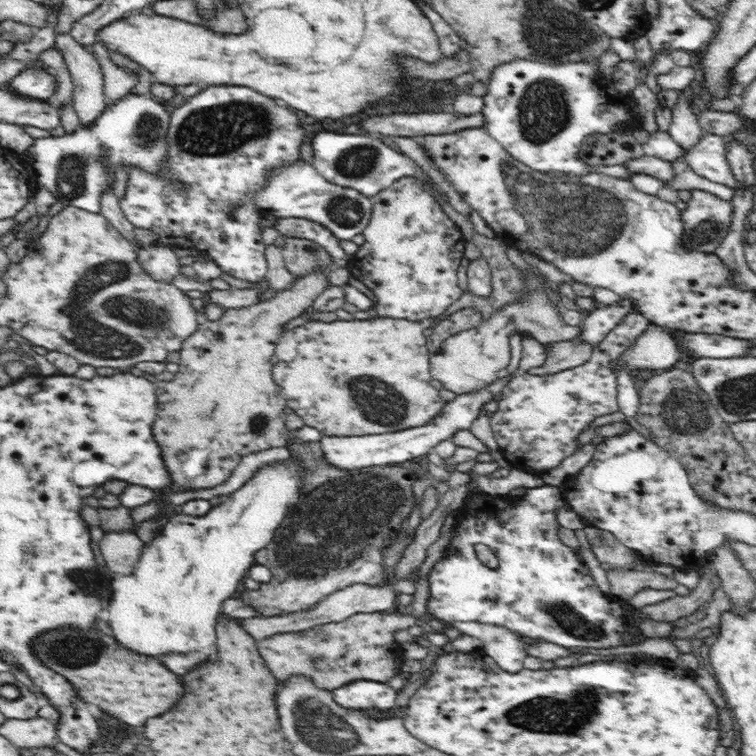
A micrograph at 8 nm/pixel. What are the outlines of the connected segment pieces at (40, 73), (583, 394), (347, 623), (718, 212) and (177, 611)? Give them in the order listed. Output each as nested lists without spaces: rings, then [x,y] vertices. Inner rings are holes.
[[[28,67],[20,71],[8,85],[10,88],[14,88],[12,91],[16,91],[18,95],[48,101],[53,98],[58,82],[48,70],[40,69],[40,67]]]
[[[630,312],[628,316],[622,318],[622,322],[616,328],[606,334],[606,338],[593,350],[588,362],[576,368],[568,368],[568,370],[554,372],[554,374],[546,374],[546,376],[536,376],[528,372],[514,373],[510,377],[511,382],[502,390],[499,408],[493,410],[491,416],[492,432],[504,459],[516,469],[542,475],[560,465],[565,458],[581,450],[582,445],[577,440],[578,435],[588,430],[596,418],[619,410],[617,378],[609,369],[609,364],[631,347],[634,340],[649,327],[650,323],[642,313]]]
[[[400,610],[378,613],[356,613],[342,622],[321,624],[300,632],[280,633],[258,641],[258,650],[270,672],[284,682],[292,674],[310,676],[320,687],[333,691],[353,680],[387,683],[400,674],[398,659],[403,648],[394,638],[395,630],[404,630],[418,622]]]
[[[692,189],[691,199],[682,206],[683,247],[692,252],[714,253],[728,234],[733,206],[718,196]]]
[[[291,456],[290,460],[286,462],[274,462],[274,464],[268,464],[260,468],[252,478],[248,479],[245,484],[238,488],[233,493],[222,499],[222,502],[216,506],[213,506],[205,516],[188,516],[182,514],[179,511],[172,511],[172,515],[168,520],[168,523],[160,527],[155,534],[155,537],[149,542],[144,544],[142,548],[142,554],[138,558],[138,562],[135,564],[135,569],[128,575],[114,575],[116,578],[112,580],[112,598],[106,602],[106,611],[104,614],[108,616],[108,622],[110,622],[110,628],[112,628],[112,636],[122,642],[126,648],[134,650],[134,652],[144,652],[148,656],[164,656],[168,652],[194,652],[198,648],[208,648],[216,642],[216,631],[214,630],[217,623],[218,615],[221,613],[222,604],[227,598],[234,596],[240,580],[246,576],[246,572],[249,572],[250,566],[254,564],[254,556],[260,548],[268,546],[272,542],[272,536],[276,532],[276,528],[282,524],[284,516],[286,516],[286,510],[288,506],[294,506],[300,498],[300,488],[302,488],[302,475],[300,475],[300,465],[303,463],[301,460],[297,460],[294,456]]]

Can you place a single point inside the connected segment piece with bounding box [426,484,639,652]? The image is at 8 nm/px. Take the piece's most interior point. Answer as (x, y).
(540, 589)

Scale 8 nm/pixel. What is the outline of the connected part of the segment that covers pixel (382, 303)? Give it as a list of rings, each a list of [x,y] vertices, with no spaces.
[[[405,177],[395,181],[392,186],[381,190],[378,194],[371,197],[371,199],[372,208],[370,222],[366,225],[366,228],[363,228],[362,232],[365,243],[358,246],[359,249],[350,256],[350,264],[348,264],[349,271],[353,276],[353,282],[363,289],[372,291],[374,298],[377,300],[376,304],[373,304],[373,308],[375,308],[380,317],[422,321],[435,318],[443,312],[446,312],[446,310],[448,310],[448,306],[453,302],[456,302],[463,293],[460,287],[458,287],[458,276],[456,275],[460,261],[463,258],[464,244],[466,241],[464,235],[462,235],[460,227],[454,224],[454,221],[448,217],[448,213],[444,212],[442,205],[440,205],[438,200],[436,200],[428,190],[426,190],[421,181],[413,177]]]

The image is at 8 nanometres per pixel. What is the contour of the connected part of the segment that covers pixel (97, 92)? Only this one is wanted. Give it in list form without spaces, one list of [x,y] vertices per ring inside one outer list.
[[[69,33],[56,35],[54,48],[63,55],[71,74],[73,107],[80,117],[80,124],[82,127],[90,126],[108,106],[100,63]]]

